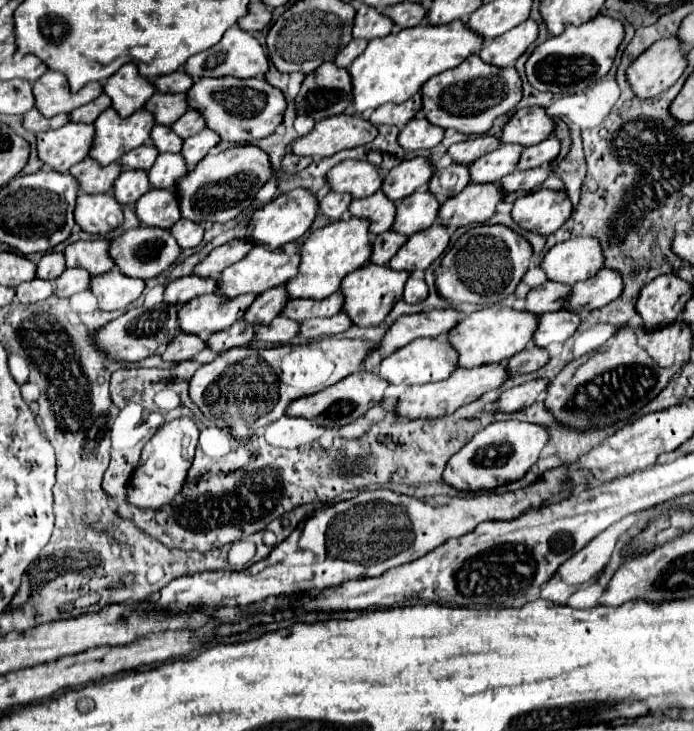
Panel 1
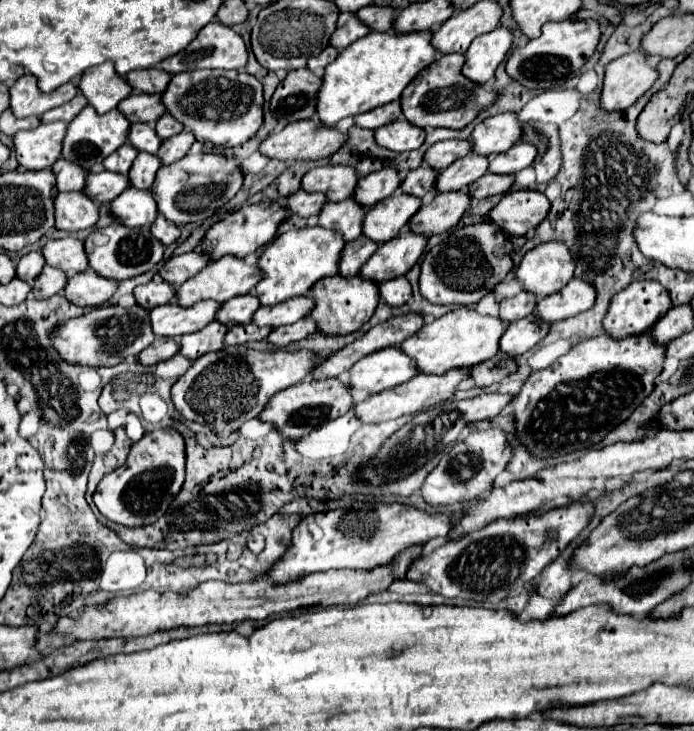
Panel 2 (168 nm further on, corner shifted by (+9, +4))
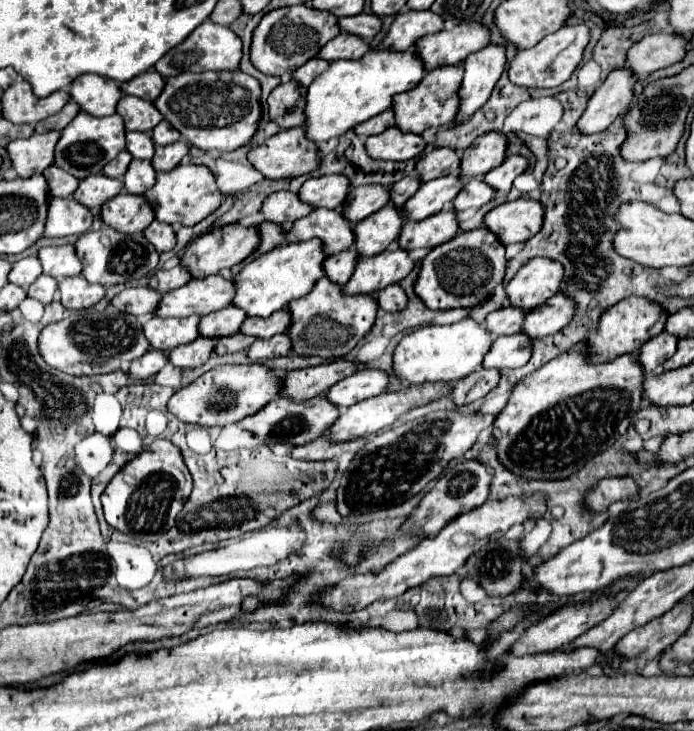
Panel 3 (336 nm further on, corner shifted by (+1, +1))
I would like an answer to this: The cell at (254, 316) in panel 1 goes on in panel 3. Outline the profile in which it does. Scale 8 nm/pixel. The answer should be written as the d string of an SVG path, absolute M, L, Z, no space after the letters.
M227 306L223 310L217 310L215 314L209 314L207 318L201 318L199 336L205 336L205 338L231 336L239 330L245 318L247 316L243 314L243 310L237 310L235 306Z

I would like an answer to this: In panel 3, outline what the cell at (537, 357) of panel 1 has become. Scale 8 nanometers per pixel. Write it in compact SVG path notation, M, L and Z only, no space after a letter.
M479 368L473 374L469 374L467 378L455 382L451 392L449 392L449 398L457 406L471 404L471 402L487 396L495 388L497 380L499 380L499 372L497 370L483 370L483 368Z

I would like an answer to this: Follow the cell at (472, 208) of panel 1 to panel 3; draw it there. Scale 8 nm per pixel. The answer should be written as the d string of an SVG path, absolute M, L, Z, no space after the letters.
M445 208L423 222L403 222L397 244L407 252L417 248L433 248L451 240L453 236L457 236L457 232L459 226L455 212L451 208Z

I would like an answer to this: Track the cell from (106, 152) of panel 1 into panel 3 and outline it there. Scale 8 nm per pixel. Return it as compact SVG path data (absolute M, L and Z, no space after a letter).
M79 112L67 124L67 128L61 132L61 138L55 146L53 164L59 166L61 170L67 170L75 178L83 180L91 174L99 174L101 168L123 150L123 142L125 142L125 126L123 126L123 120L119 118L119 114L95 118L95 116L87 116L87 114Z

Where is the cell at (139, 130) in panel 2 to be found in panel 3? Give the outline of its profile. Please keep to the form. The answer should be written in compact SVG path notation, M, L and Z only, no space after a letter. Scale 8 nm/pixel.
M127 132L125 150L139 160L151 160L155 154L155 144L151 142L149 134L145 132Z

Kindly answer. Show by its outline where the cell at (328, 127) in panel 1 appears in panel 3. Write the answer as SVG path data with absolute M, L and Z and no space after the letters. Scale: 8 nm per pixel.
M303 128L281 130L267 138L263 146L249 150L247 160L267 180L303 176L319 166L317 146L303 138Z

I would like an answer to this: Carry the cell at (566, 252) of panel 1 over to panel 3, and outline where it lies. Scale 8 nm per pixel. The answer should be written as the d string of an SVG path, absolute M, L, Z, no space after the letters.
M533 258L505 284L507 302L519 310L533 310L559 290L561 280L563 266L559 266L559 262Z

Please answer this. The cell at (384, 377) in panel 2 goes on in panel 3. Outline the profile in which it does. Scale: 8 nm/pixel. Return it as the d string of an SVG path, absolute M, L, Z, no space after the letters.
M361 370L333 384L325 396L333 406L345 410L355 402L385 392L385 386L387 386L387 374L383 370Z

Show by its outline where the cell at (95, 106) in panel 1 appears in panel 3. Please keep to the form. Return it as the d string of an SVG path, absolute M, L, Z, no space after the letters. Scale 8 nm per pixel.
M67 102L61 112L37 122L35 124L35 132L49 132L49 130L59 130L61 132L75 118L77 112L79 112L79 106L75 106L73 102Z

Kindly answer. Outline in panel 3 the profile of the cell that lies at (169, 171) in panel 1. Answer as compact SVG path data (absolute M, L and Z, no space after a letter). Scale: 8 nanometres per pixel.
M131 160L125 178L123 178L123 186L129 194L145 194L151 186L155 184L155 170L151 166L151 162L143 162L143 160Z

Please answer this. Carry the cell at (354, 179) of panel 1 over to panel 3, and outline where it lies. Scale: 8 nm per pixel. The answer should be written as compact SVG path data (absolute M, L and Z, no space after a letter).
M331 174L321 178L309 178L301 190L299 198L301 202L315 206L315 208L341 208L347 198L349 180L343 174Z

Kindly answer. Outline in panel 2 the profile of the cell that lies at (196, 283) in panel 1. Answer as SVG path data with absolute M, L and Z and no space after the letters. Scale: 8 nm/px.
M151 281L151 283L145 283L145 285L135 287L133 295L135 295L135 299L137 299L137 303L139 303L141 307L153 309L153 307L157 307L157 305L169 303L169 301L175 297L175 287L173 287L173 285L169 287L167 281L161 281L161 283Z

